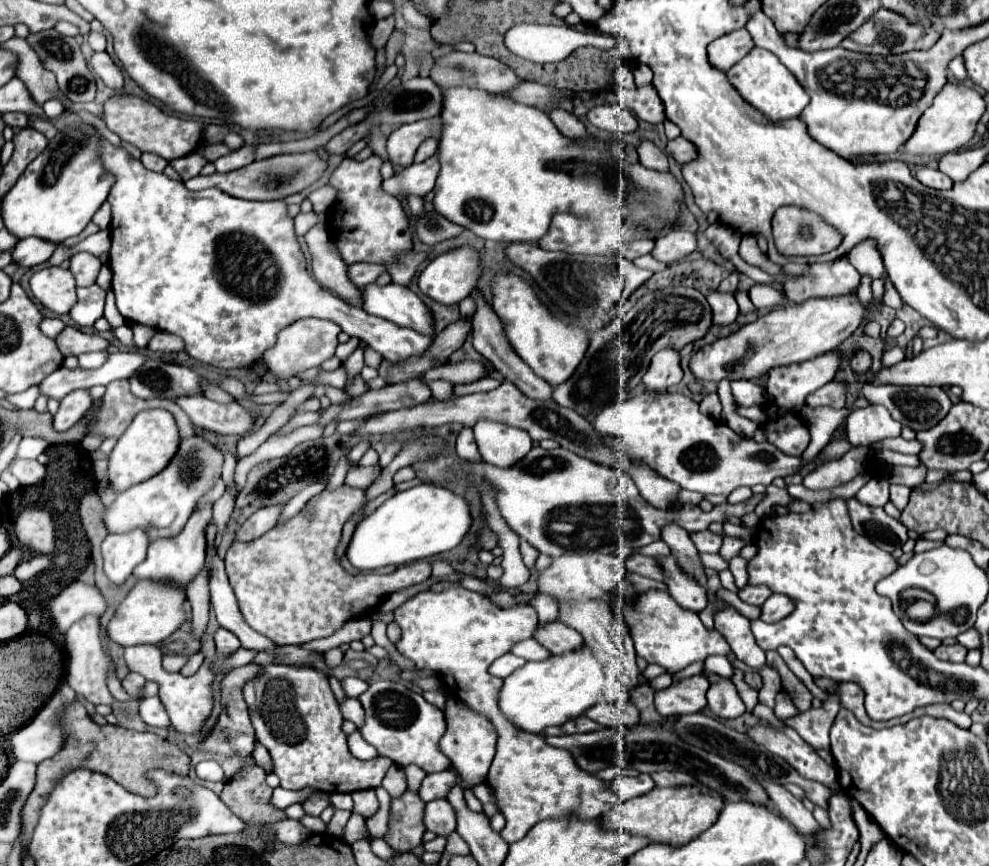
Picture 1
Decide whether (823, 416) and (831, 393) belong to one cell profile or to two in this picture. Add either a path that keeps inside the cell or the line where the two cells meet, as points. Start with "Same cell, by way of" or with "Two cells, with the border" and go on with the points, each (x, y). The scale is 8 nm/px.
Two cells, with the border (806, 406), (812, 407), (813, 409), (827, 405), (835, 409), (845, 408)

